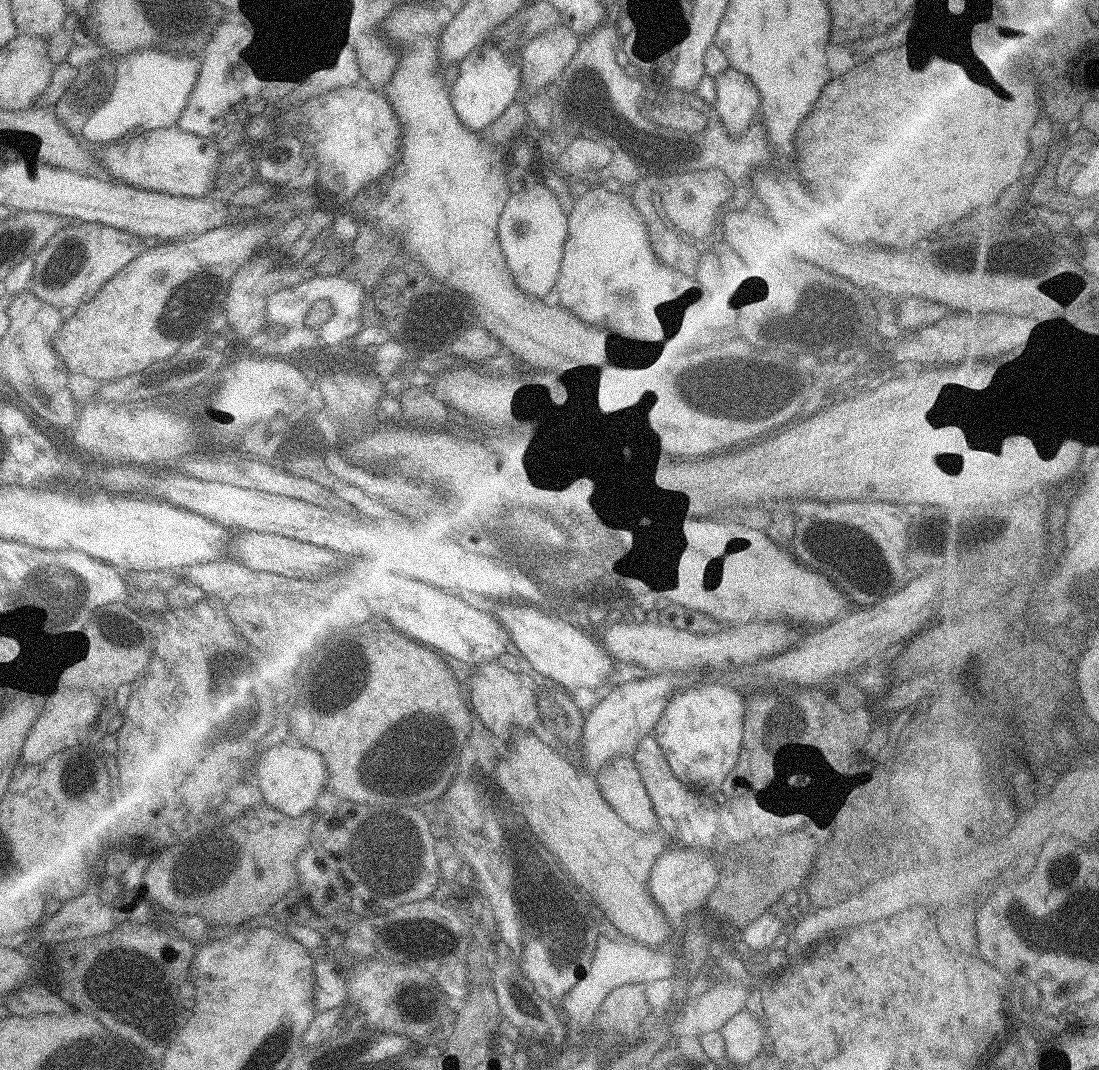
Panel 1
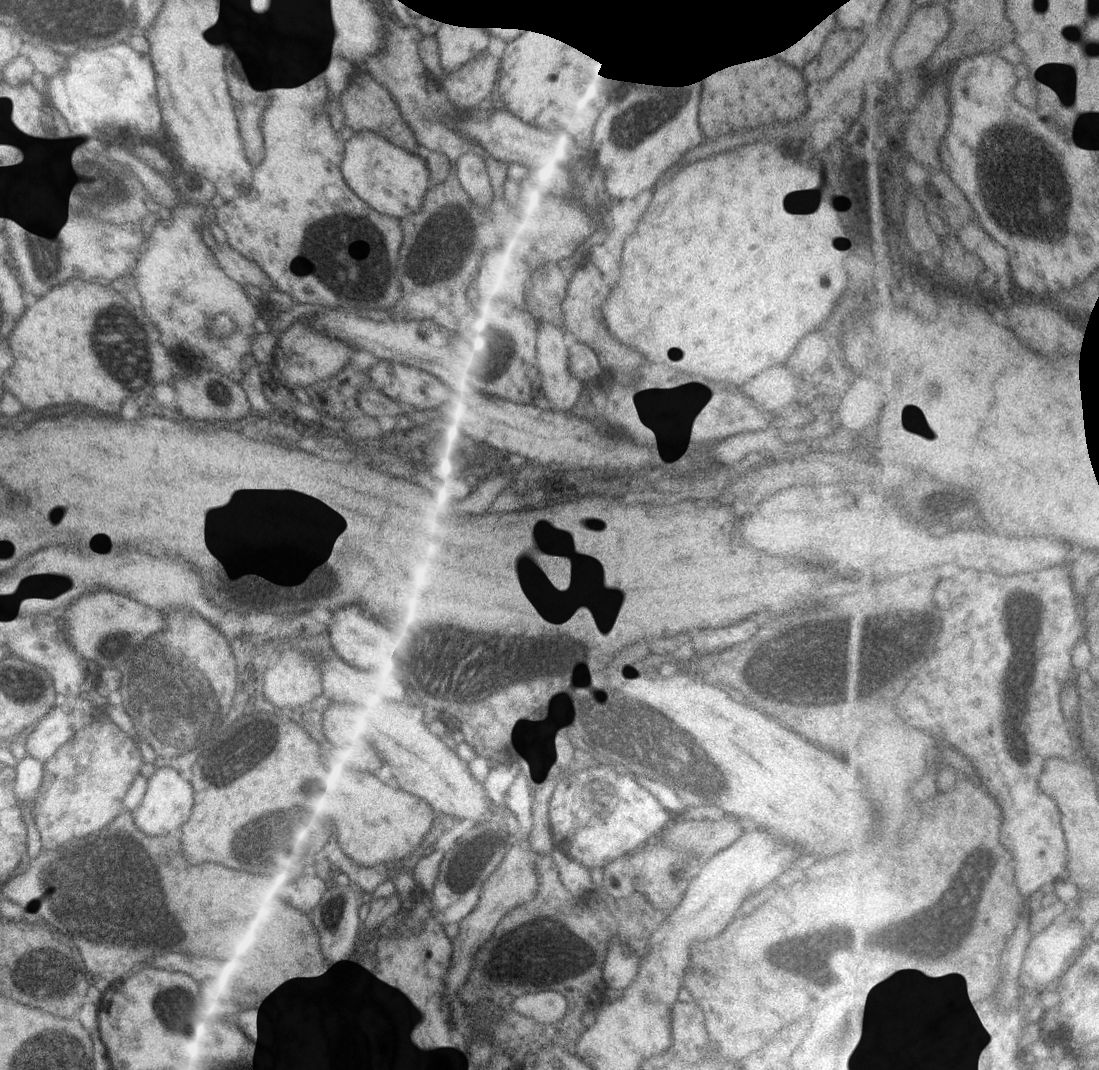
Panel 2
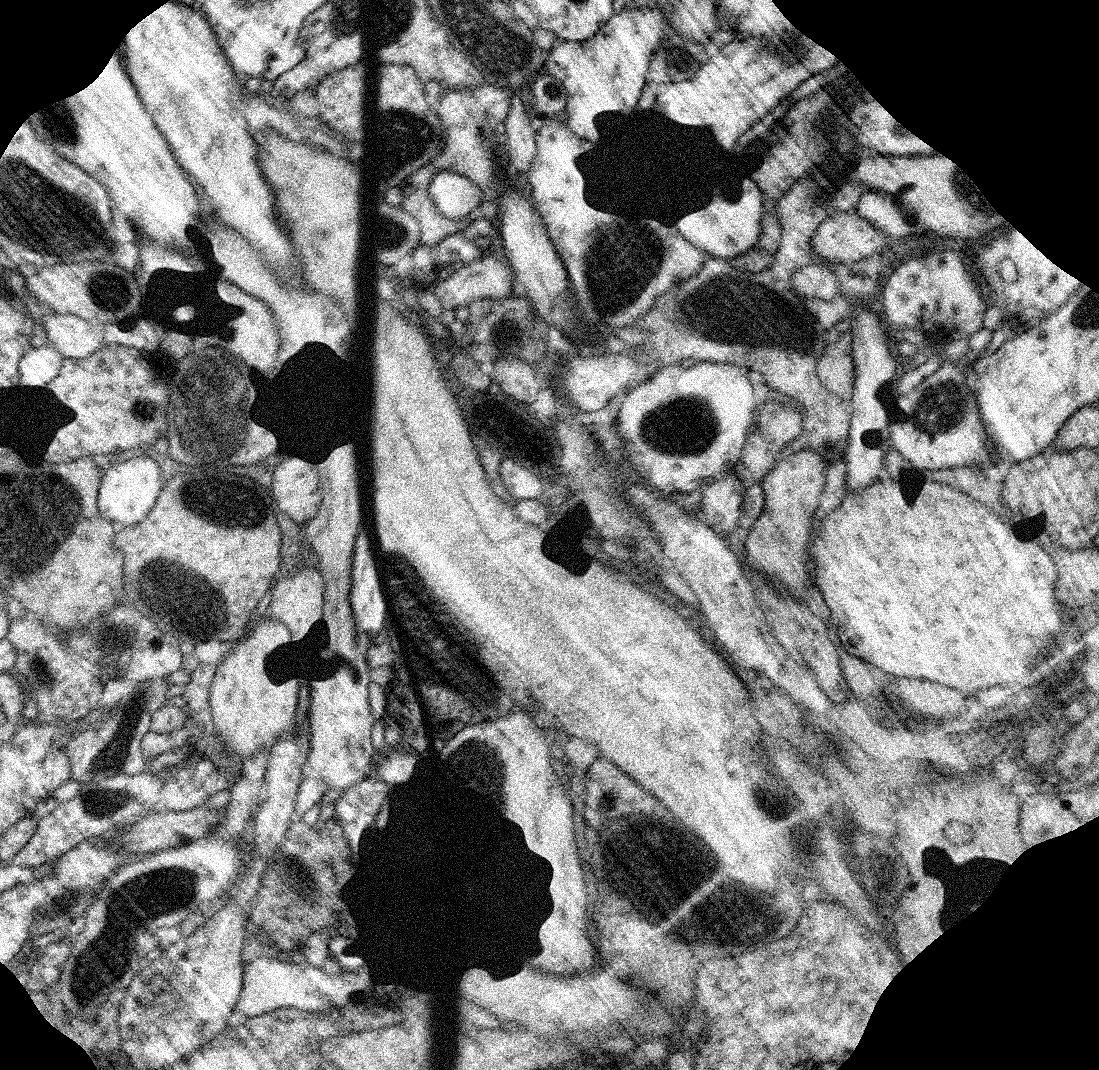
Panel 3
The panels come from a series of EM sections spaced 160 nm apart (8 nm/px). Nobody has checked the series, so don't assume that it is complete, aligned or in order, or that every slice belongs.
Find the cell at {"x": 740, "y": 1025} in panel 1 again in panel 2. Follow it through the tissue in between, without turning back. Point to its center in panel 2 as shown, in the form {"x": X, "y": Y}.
{"x": 624, "y": 1032}

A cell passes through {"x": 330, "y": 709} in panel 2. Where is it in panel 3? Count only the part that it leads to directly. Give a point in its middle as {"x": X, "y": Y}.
{"x": 297, "y": 600}

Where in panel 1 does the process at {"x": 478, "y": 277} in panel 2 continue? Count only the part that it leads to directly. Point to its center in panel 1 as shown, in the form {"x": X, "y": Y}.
{"x": 606, "y": 274}

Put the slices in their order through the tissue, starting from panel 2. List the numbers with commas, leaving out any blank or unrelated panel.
2, 3, 1

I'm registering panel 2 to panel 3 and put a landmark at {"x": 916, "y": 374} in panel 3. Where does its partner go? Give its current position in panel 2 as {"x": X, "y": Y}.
{"x": 580, "y": 148}

